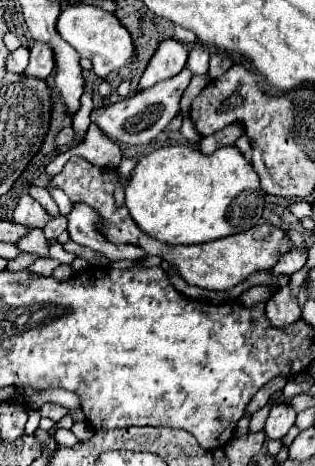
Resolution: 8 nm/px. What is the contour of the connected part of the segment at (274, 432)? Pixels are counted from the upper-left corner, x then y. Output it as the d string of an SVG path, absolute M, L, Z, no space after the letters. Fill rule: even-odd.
M274 405L264 427L268 439L284 439L288 429L294 425L294 421L296 421L296 411L292 407Z

